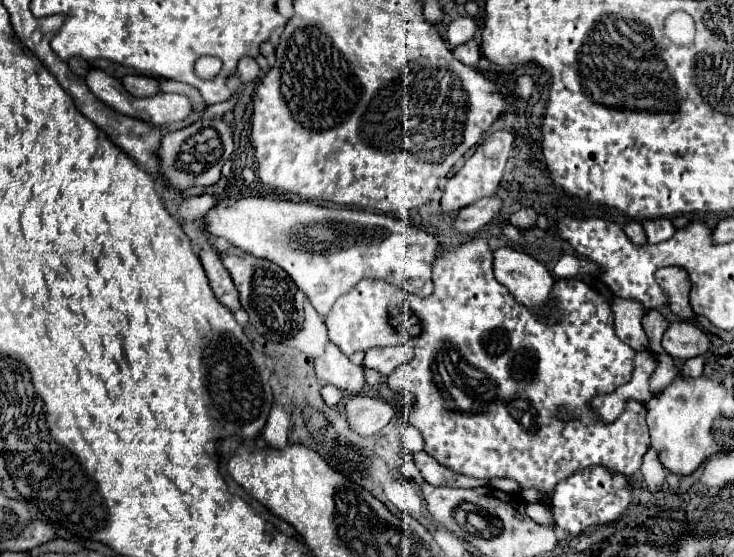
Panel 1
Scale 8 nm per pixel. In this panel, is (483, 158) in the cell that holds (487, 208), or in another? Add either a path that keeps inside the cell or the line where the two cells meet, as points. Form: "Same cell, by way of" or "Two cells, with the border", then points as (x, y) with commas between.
Two cells, with the border (457, 212), (460, 212), (468, 205), (474, 204), (476, 201), (486, 197), (495, 197), (501, 192)

